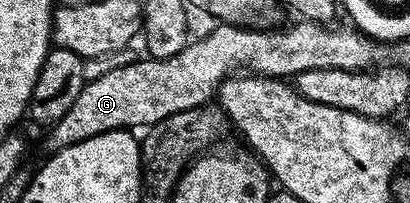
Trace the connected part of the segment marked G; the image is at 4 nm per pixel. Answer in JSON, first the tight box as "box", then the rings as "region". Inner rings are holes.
{"box":[44,21,385,152],"region":[[[296,21],[293,27],[280,31],[281,29],[251,29],[234,27],[231,23],[220,23],[213,31],[206,32],[197,43],[196,40],[189,42],[188,46],[182,49],[177,56],[170,57],[168,60],[141,57],[142,59],[137,63],[128,63],[125,67],[112,67],[109,71],[102,72],[97,79],[89,78],[85,82],[82,93],[78,93],[74,105],[70,105],[66,117],[62,117],[62,121],[53,123],[45,134],[49,134],[44,139],[45,152],[61,151],[78,141],[98,137],[107,131],[137,129],[136,127],[147,129],[179,111],[211,104],[214,96],[220,90],[221,83],[233,73],[262,75],[284,81],[310,69],[367,71],[375,68],[380,61],[376,59],[384,55],[385,44],[369,38],[351,26],[348,26],[349,28],[336,26],[327,23]]]}

